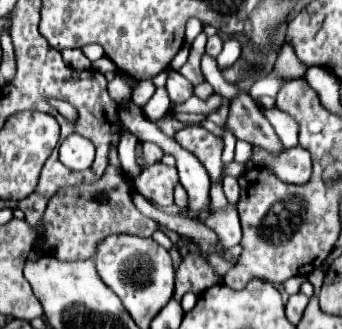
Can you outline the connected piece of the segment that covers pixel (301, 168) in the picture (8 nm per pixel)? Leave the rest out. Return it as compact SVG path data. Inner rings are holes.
M300 146L284 150L284 154L280 154L280 158L272 158L272 154L264 154L264 150L254 148L252 160L256 164L260 164L264 160L276 172L276 176L288 184L306 184L312 176L310 154Z

